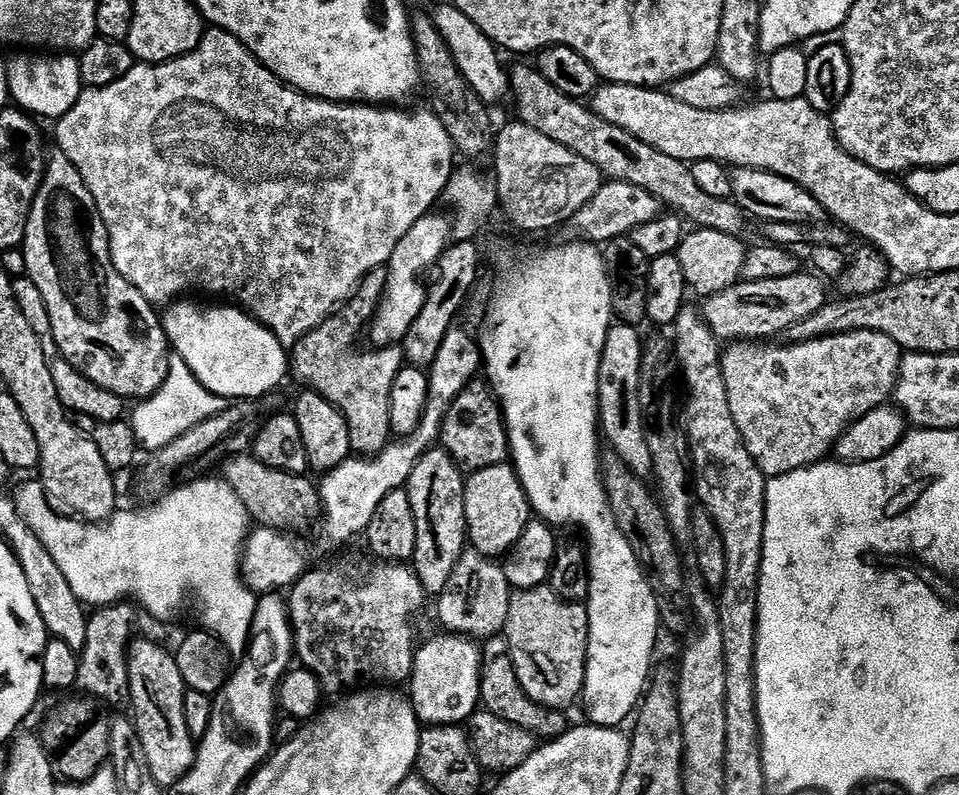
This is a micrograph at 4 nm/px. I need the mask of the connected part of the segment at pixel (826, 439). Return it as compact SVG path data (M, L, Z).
M842 332L837 336L819 336L816 340L797 340L788 344L772 344L776 342L732 342L723 349L723 369L725 374L726 390L729 391L730 411L737 423L745 446L756 459L758 467L765 476L781 476L787 472L793 472L799 468L808 468L812 464L819 464L824 456L833 451L840 437L856 420L862 418L870 410L879 408L889 403L890 397L895 393L896 382L900 378L900 364L902 361L902 349L886 334L877 332Z

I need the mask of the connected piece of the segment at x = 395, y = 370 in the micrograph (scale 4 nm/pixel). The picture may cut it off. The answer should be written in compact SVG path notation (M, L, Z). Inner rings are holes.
M348 318L344 320L348 328L348 336L342 338L342 341L349 346L336 348L330 352L328 360L320 360L314 368L312 374L292 374L293 379L300 384L306 383L315 390L328 402L333 409L340 412L346 418L348 429L351 431L351 448L352 452L360 456L373 456L382 452L389 444L392 436L391 426L391 406L393 385L398 373L405 367L404 349L401 345L390 345L385 347L370 348L368 352L352 352L350 345L359 339L361 332L367 325L367 320L360 320L358 324L348 324Z

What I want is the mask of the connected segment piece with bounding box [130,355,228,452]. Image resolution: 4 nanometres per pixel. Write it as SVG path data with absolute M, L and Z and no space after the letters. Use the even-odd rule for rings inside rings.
M173 355L169 359L166 382L152 397L152 403L142 402L135 408L130 423L134 430L136 443L141 449L157 452L174 442L176 438L196 427L200 422L218 414L227 407L227 401L207 390L190 370L181 356ZM154 403L154 407L150 404Z

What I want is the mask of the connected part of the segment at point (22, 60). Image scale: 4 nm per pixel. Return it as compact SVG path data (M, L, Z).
M72 54L44 55L48 56L20 56L13 64L9 63L8 91L11 99L33 117L59 118L71 110L74 102L78 102L85 87L85 78L81 75L81 61Z

